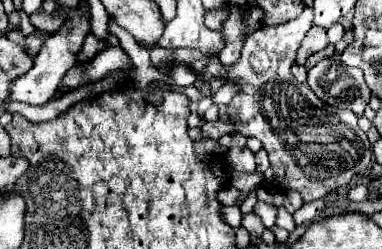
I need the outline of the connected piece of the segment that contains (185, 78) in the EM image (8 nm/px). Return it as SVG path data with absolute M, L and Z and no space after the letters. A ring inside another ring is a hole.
M176 65L174 67L174 71L170 73L170 77L174 79L174 83L176 85L180 85L180 87L188 87L188 85L194 85L196 83L196 73L192 73L192 71L188 71L188 67L180 67L180 65Z

